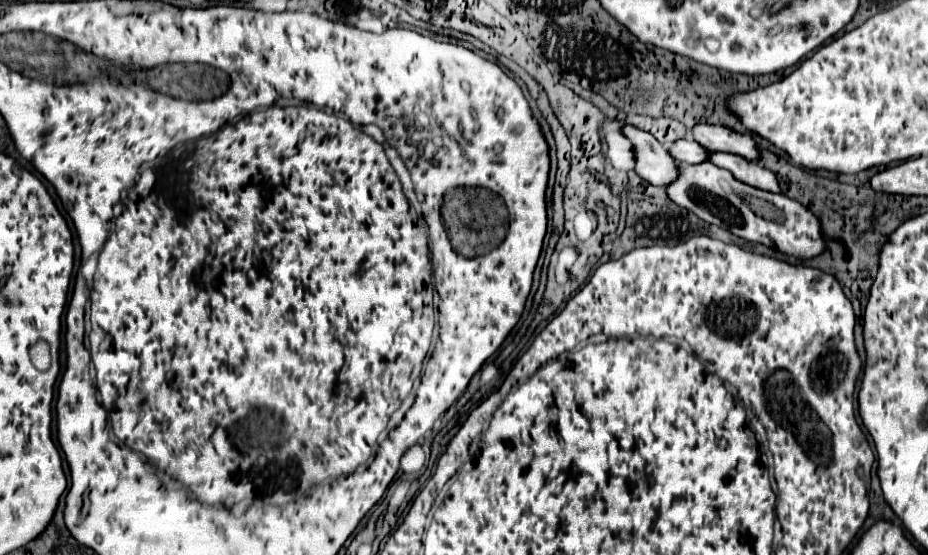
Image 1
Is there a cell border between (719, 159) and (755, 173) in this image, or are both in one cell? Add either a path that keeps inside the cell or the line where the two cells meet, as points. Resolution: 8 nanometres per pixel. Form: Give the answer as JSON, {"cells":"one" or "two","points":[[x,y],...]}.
{"cells":"one","points":[[737,170]]}

